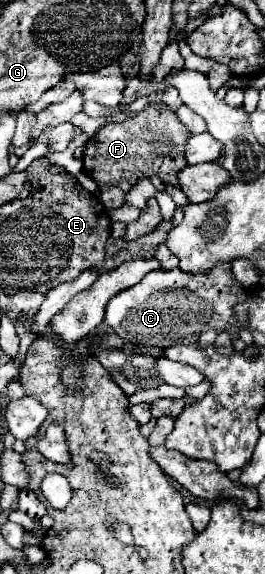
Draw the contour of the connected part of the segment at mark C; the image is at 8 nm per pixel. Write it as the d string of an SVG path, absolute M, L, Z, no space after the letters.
M216 265L206 277L194 277L190 273L182 273L180 269L158 269L146 273L138 285L114 295L106 305L104 321L124 341L160 349L172 345L192 345L210 329L224 331L230 327L232 339L236 339L240 323L232 317L232 307L240 299L246 299L246 291L232 277L230 265Z

